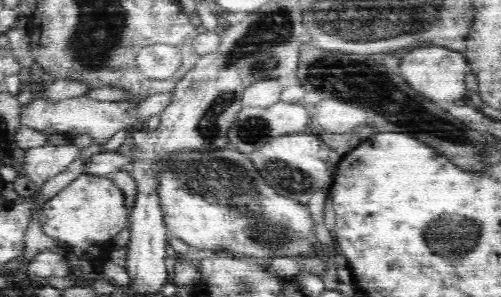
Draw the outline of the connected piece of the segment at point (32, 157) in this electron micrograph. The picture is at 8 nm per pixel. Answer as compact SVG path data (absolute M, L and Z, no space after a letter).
M69 141L64 145L47 144L29 148L25 155L23 174L34 182L36 193L47 180L75 163L81 156L81 148Z

